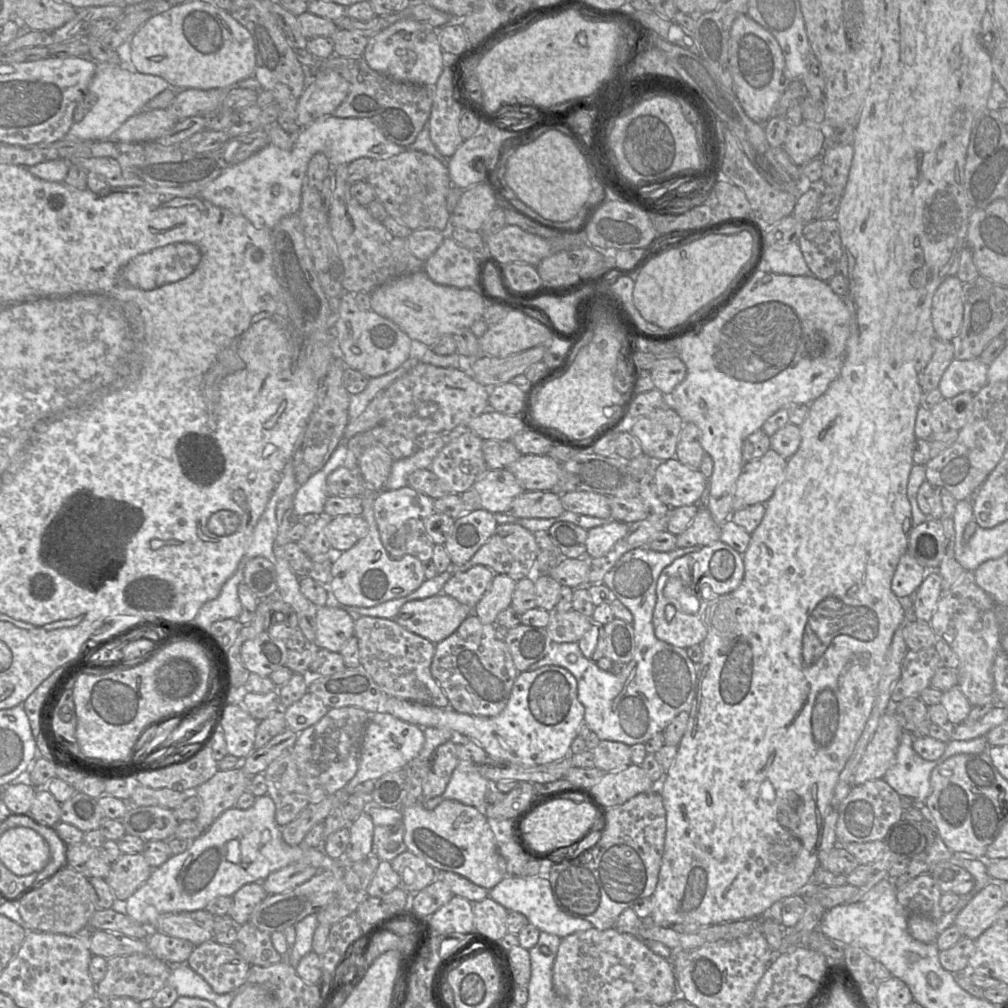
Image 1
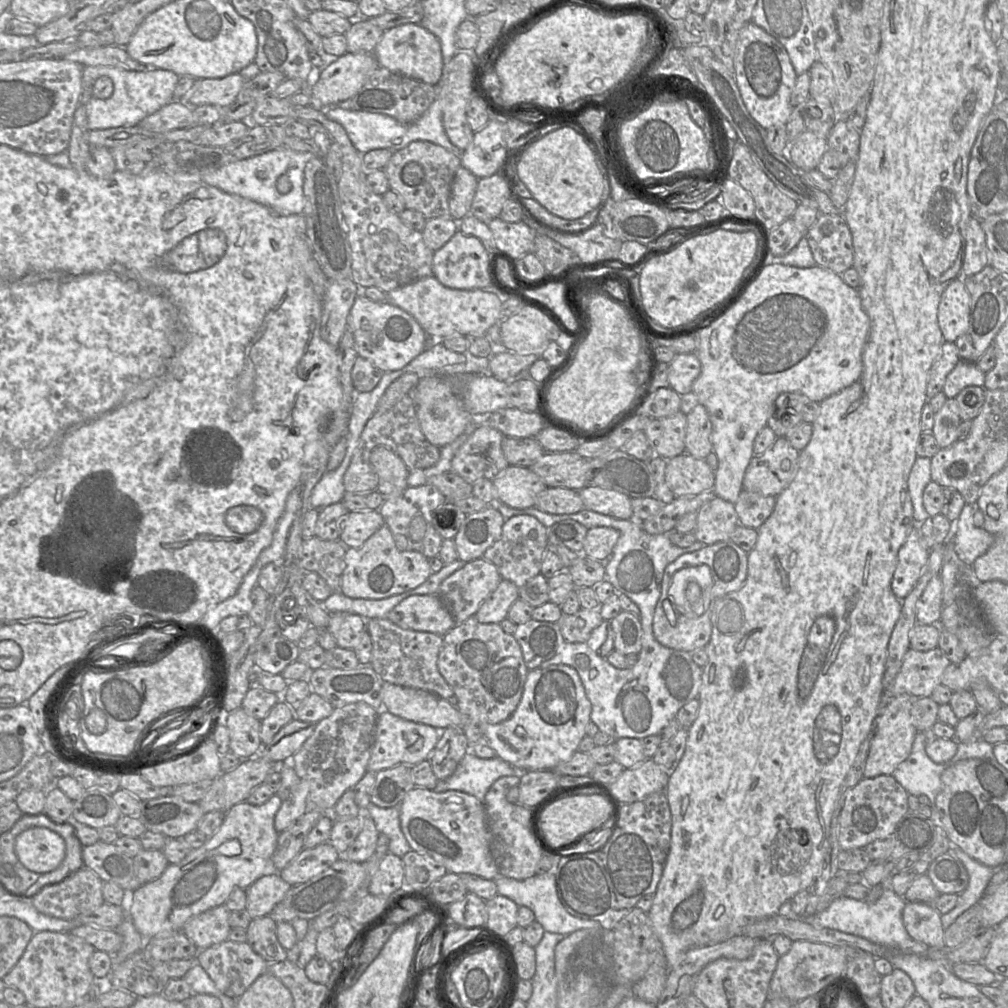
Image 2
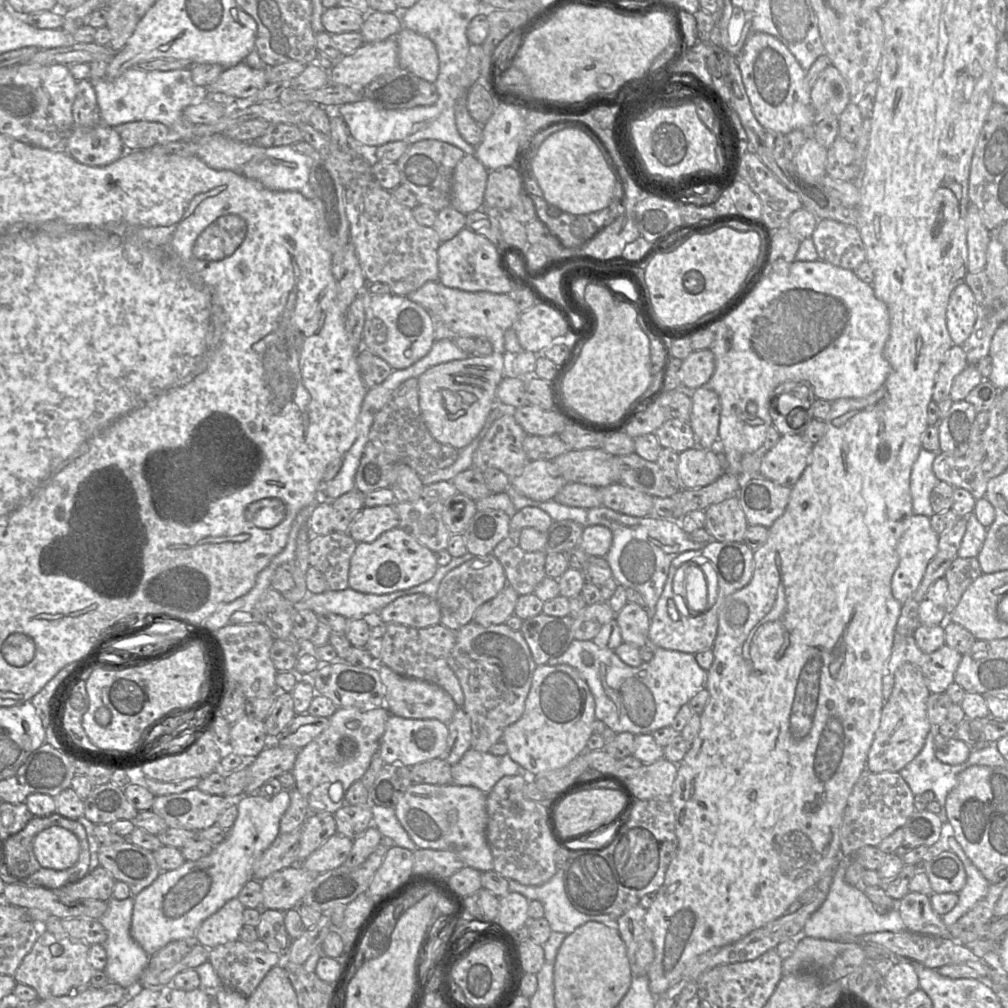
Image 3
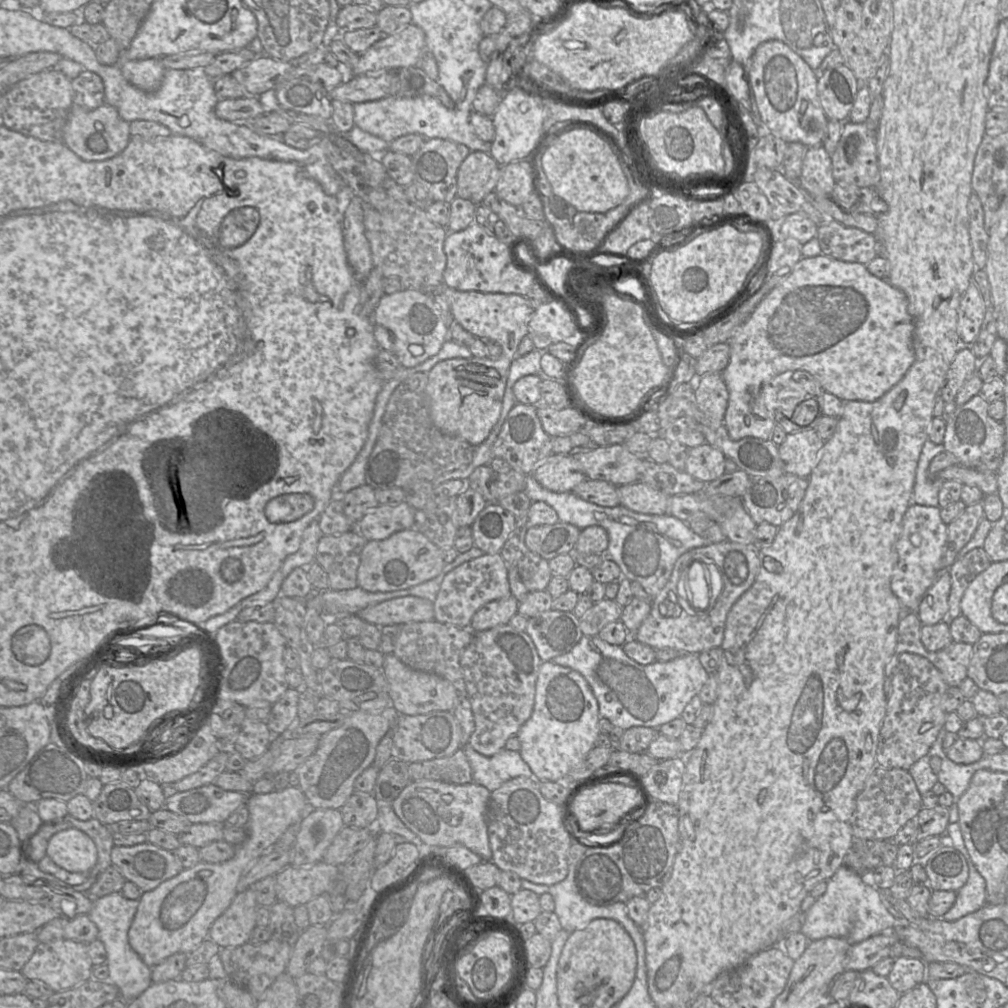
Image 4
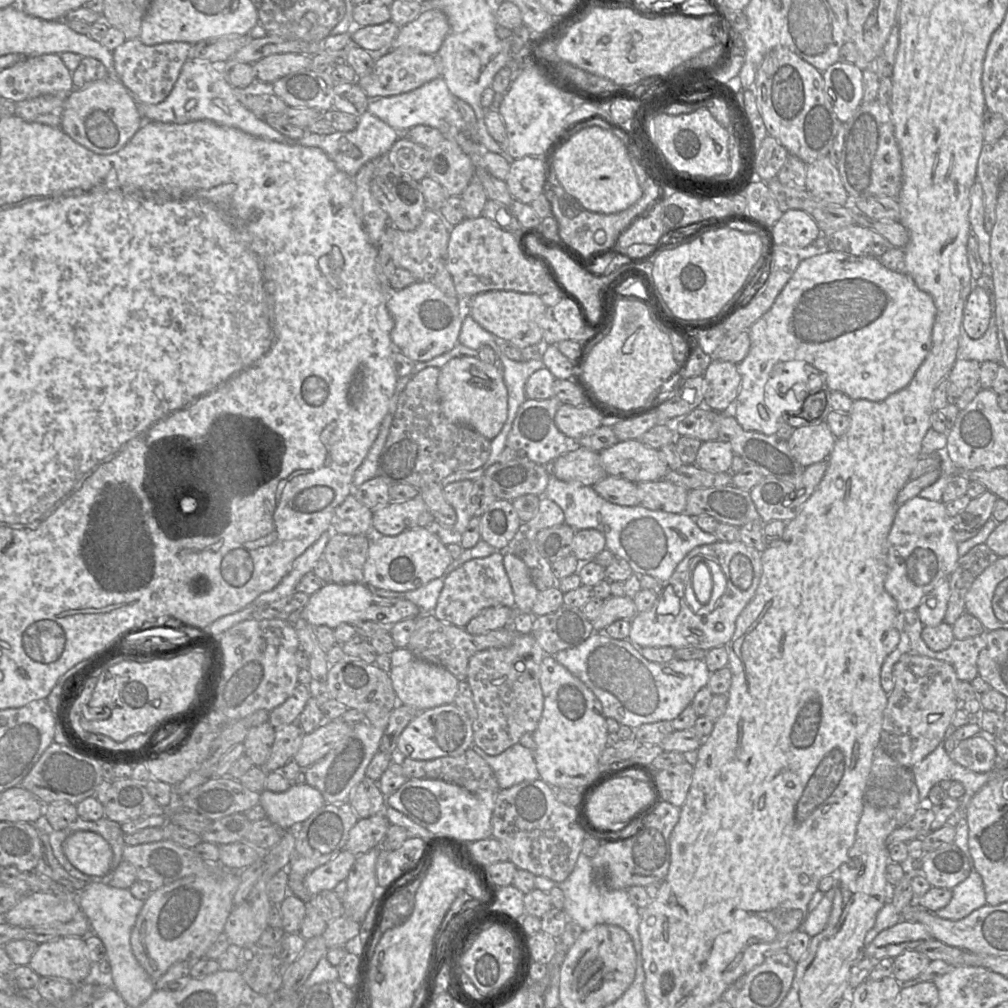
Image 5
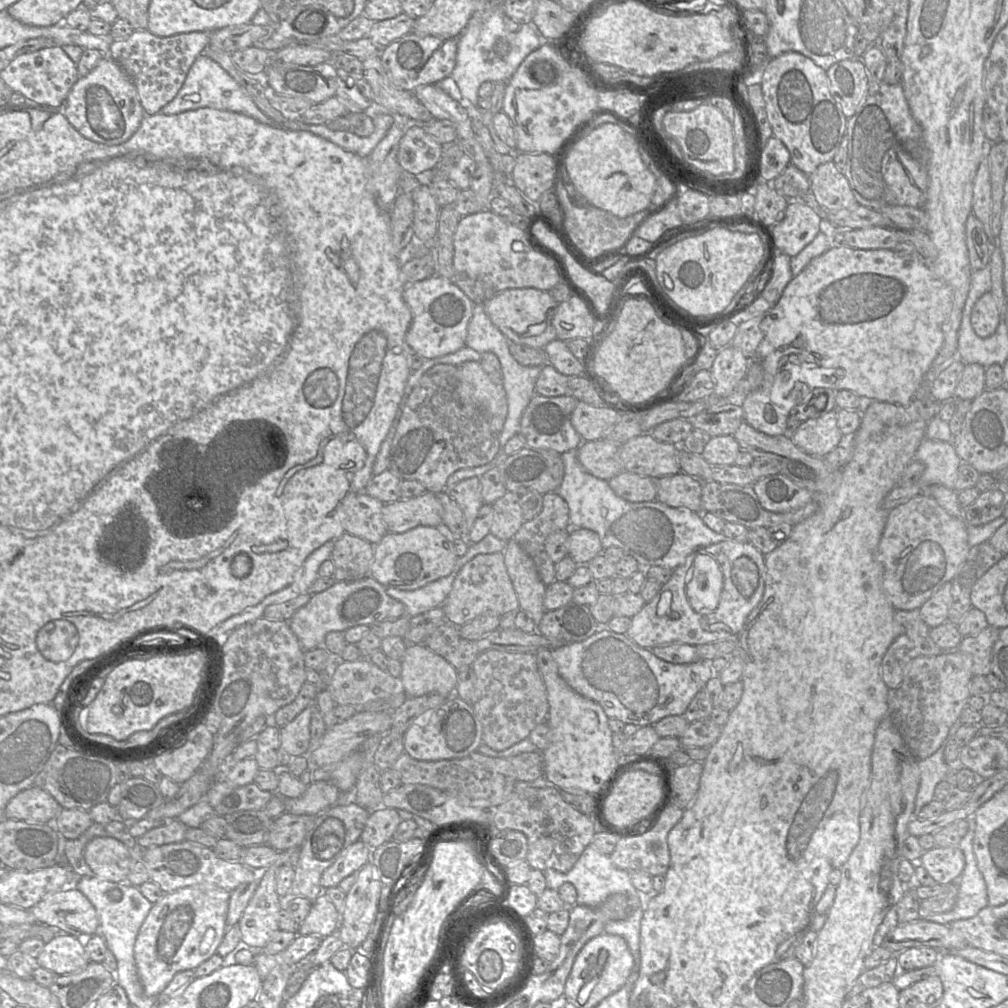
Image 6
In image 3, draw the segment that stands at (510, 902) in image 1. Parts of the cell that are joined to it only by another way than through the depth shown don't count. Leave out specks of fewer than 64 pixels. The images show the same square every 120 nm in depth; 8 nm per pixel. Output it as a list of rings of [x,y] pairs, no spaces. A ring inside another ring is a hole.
[[[562,868],[545,884],[539,886],[522,885],[518,881],[509,880],[510,892],[517,892],[529,901],[537,900],[544,907],[544,917],[554,932],[569,935],[587,922],[600,922],[610,928],[617,929],[617,918],[609,915],[589,915],[579,911],[569,900],[566,892],[566,881]]]

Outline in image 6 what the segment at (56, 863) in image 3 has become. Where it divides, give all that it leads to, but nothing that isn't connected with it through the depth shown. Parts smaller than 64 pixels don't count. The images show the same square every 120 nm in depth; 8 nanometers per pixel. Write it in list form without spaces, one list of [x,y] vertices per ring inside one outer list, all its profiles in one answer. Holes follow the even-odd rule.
[[[95,837],[89,841],[84,859],[96,877],[118,883],[127,881],[133,861],[129,849],[112,837]]]

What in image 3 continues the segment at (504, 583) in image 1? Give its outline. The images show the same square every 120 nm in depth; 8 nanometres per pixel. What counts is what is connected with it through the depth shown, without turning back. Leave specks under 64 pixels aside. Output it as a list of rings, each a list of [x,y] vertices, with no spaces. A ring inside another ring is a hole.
[[[505,586],[496,597],[479,607],[473,621],[482,626],[504,624],[514,614],[518,598],[513,587]]]

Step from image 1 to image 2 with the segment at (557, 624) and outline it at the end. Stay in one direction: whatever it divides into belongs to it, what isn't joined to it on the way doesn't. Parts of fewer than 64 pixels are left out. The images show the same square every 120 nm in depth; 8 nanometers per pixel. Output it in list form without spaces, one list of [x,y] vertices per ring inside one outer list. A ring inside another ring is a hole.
[[[581,608],[575,614],[562,615],[557,623],[565,642],[586,643],[593,630],[603,621],[599,608]]]

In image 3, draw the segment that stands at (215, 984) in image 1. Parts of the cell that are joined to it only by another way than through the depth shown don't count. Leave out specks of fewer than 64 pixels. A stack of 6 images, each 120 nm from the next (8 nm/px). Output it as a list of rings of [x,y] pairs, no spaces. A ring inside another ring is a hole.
[[[238,939],[210,949],[208,961],[213,966],[222,986],[249,997],[268,971],[281,964],[282,959],[260,939],[251,943],[242,942]]]

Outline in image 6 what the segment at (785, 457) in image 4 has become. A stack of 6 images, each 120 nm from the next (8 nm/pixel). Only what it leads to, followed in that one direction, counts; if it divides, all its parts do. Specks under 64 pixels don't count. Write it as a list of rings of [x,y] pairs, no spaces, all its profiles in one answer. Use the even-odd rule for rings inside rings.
[[[837,410],[801,422],[792,436],[795,445],[818,457],[826,456],[839,446],[843,434],[837,424]]]

